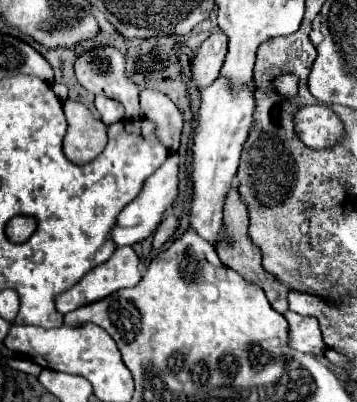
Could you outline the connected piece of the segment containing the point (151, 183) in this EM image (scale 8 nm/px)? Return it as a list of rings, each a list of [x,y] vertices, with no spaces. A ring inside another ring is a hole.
[[[170,154],[168,160],[144,182],[144,188],[140,192],[140,196],[136,200],[132,200],[132,204],[128,204],[128,208],[124,208],[124,212],[120,212],[116,228],[112,230],[114,242],[116,246],[132,246],[138,242],[144,242],[146,238],[150,238],[150,234],[156,232],[156,228],[160,226],[160,222],[164,220],[166,210],[170,210],[178,198],[178,170],[180,170],[180,158],[178,154]]]

